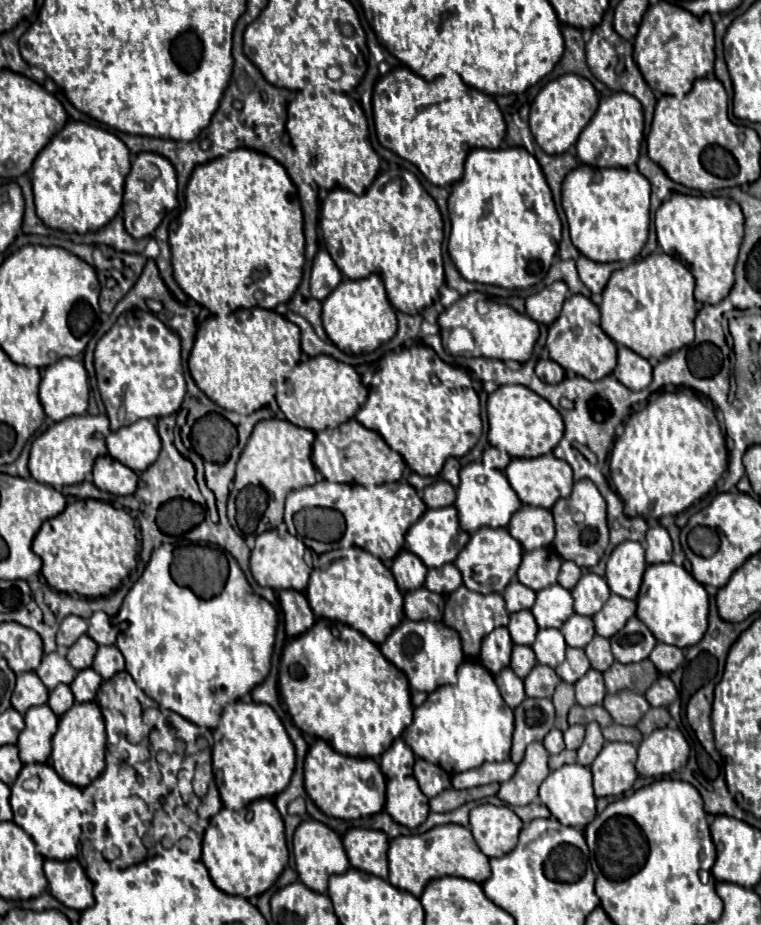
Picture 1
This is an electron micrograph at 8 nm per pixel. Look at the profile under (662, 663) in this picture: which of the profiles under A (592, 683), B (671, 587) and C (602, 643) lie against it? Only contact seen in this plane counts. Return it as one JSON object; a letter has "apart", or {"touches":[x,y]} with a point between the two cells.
{"A":"apart","B":{"touches":[670,644]},"C":"apart"}

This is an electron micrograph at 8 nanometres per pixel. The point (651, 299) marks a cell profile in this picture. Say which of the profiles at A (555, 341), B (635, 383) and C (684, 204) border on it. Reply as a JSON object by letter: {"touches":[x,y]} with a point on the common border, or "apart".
{"A":{"touches":[602,328]},"B":{"touches":[635,352]},"C":{"touches":[687,268]}}

